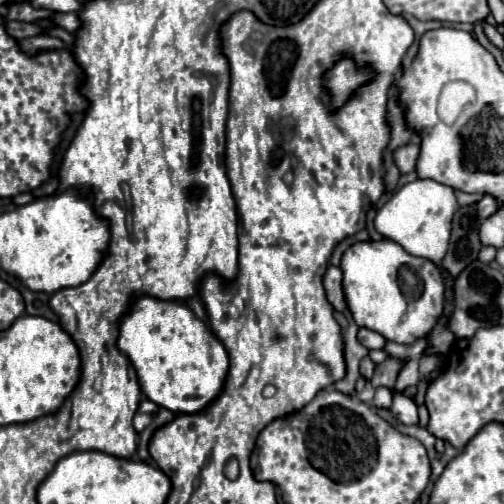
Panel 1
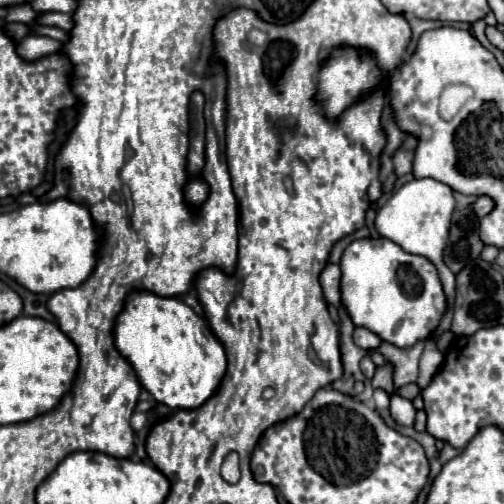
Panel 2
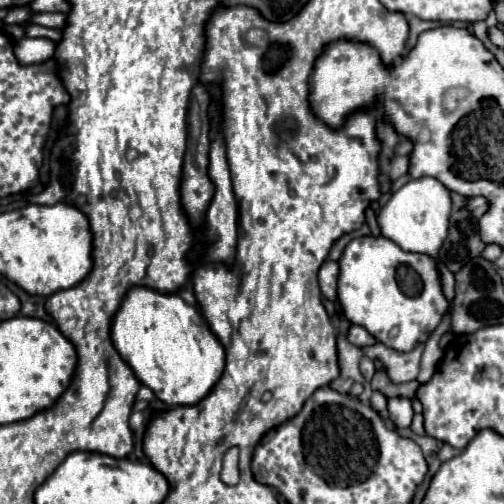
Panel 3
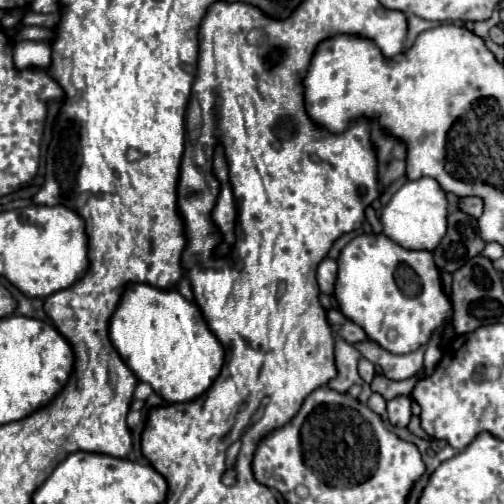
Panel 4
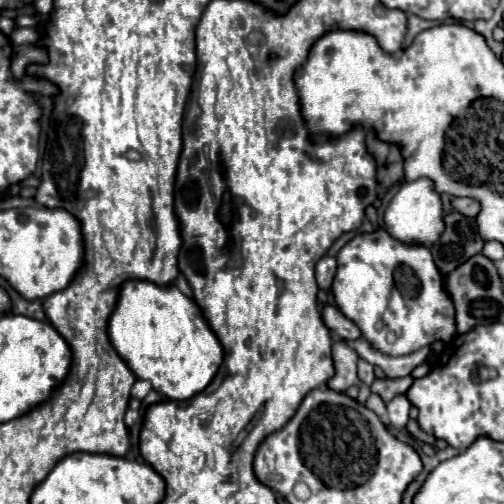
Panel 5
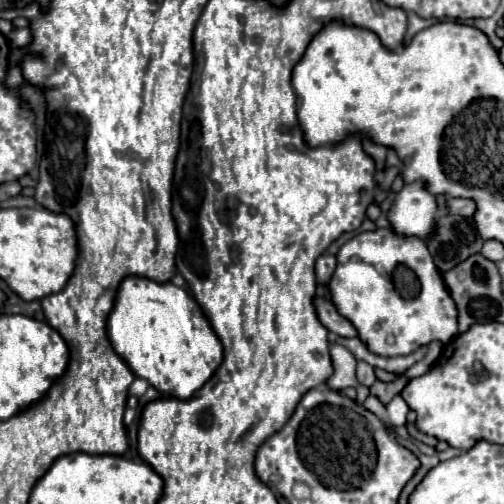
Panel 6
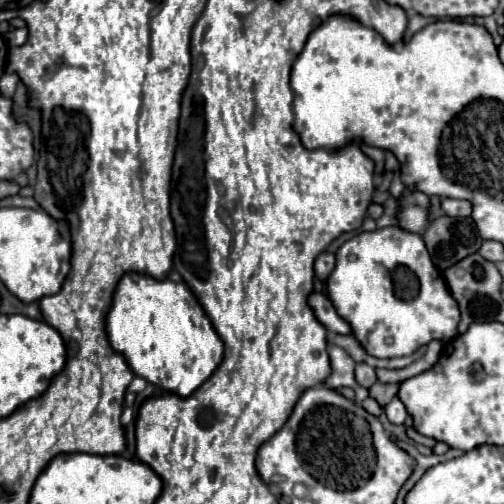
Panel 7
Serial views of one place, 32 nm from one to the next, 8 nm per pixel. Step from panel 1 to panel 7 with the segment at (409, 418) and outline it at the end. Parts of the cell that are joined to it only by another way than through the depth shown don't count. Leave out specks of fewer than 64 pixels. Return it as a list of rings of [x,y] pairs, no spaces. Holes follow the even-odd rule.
[[[394,398],[386,408],[384,408],[384,412],[386,412],[386,416],[388,416],[388,420],[392,422],[392,424],[404,424],[404,420],[406,420],[406,408],[404,408],[404,404],[398,400],[398,398]]]

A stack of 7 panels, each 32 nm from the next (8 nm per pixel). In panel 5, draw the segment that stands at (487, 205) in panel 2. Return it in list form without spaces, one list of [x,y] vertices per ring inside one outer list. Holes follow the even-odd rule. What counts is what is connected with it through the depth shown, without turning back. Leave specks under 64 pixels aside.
[[[452,198],[452,208],[454,208],[454,212],[470,216],[470,218],[474,218],[480,210],[480,206],[474,198]]]

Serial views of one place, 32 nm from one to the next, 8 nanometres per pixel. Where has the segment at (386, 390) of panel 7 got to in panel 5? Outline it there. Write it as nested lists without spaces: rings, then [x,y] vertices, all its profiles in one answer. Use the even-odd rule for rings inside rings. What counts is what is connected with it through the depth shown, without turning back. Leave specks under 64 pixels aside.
[[[380,378],[374,380],[374,384],[370,386],[370,390],[372,390],[374,394],[378,394],[384,402],[390,402],[396,394],[404,394],[402,390],[396,390],[396,388],[394,388],[394,382],[392,382],[392,380],[380,380]]]

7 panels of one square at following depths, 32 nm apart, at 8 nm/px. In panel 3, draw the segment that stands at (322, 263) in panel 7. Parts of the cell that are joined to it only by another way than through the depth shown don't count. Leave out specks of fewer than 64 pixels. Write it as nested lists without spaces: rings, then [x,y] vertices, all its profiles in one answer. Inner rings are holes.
[[[326,260],[320,266],[318,272],[318,282],[320,282],[320,290],[326,298],[336,300],[336,282],[338,282],[338,264],[332,260]]]

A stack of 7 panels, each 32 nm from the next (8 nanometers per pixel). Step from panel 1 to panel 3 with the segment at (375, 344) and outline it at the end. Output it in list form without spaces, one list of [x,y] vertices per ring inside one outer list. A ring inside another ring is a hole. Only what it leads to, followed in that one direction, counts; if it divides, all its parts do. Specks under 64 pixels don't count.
[[[350,324],[348,330],[346,330],[346,336],[352,344],[356,346],[368,346],[368,344],[374,344],[376,340],[362,328],[362,326],[356,326],[356,324]]]

